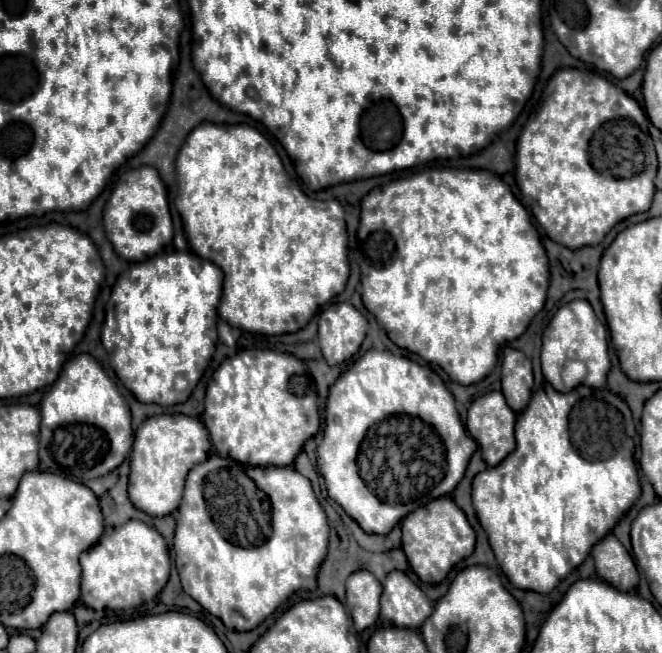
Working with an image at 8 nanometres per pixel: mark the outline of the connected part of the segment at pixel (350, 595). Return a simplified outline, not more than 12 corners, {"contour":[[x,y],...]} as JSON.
{"contour":[[370,571],[346,581],[346,607],[360,633],[374,625],[382,585]]}

